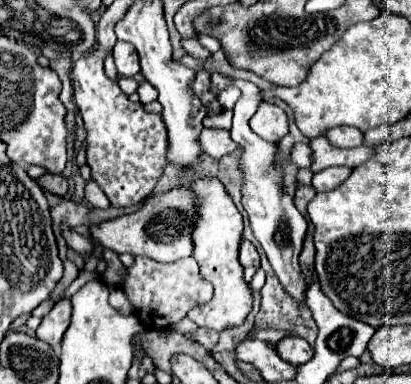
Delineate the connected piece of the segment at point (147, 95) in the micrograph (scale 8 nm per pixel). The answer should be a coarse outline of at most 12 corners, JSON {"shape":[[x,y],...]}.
{"shape":[[145,80],[137,94],[141,104],[157,100],[157,90]]}

